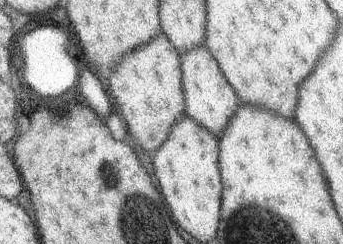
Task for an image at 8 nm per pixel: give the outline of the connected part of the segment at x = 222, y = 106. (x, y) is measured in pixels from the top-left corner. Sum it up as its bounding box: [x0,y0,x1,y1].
[181,42,240,139]

